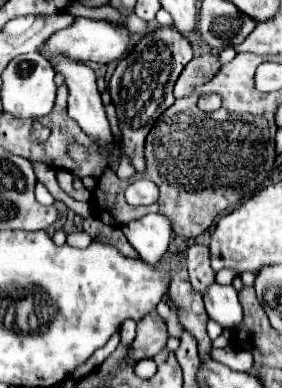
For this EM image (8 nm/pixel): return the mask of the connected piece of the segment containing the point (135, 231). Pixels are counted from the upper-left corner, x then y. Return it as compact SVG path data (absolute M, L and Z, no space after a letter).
M150 213L122 227L126 239L142 261L156 263L172 241L172 221L166 215Z

